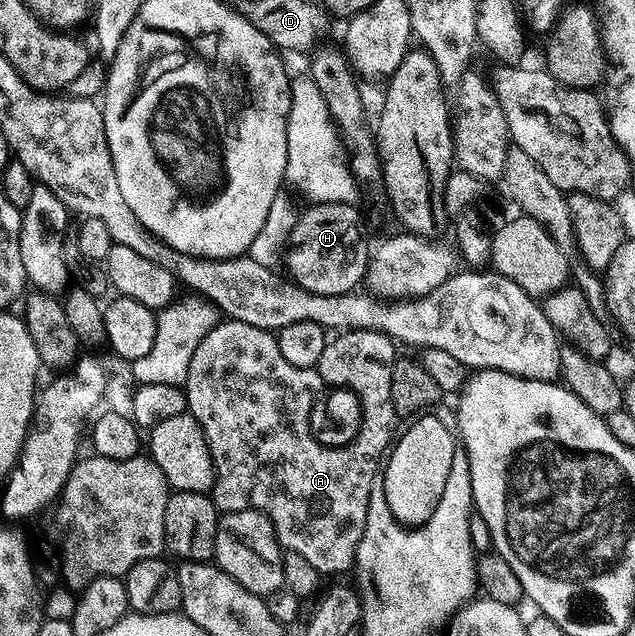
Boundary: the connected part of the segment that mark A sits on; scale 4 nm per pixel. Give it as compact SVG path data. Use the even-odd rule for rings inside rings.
M230 318L221 320L216 326L201 340L201 345L194 351L193 359L190 362L189 374L185 391L187 394L187 412L197 418L197 422L202 426L203 433L207 436L207 443L211 446L211 456L215 459L215 468L217 471L217 481L213 489L213 499L215 507L220 513L243 511L246 508L260 509L266 513L275 527L276 538L284 549L288 552L301 554L324 577L335 576L338 572L350 573L355 566L355 551L363 537L365 522L367 521L367 511L369 510L369 498L375 485L375 477L379 475L379 465L383 463L384 456L387 455L387 449L391 447L396 435L397 417L393 398L391 397L391 368L395 365L397 359L396 341L386 336L384 332L374 332L372 328L353 328L340 331L328 339L325 350L321 350L321 358L315 368L302 368L301 366L292 366L292 364L281 355L281 346L277 346L275 341L276 333L274 331L250 326L250 324L240 320ZM321 379L331 388L348 388L359 399L361 406L361 426L358 434L353 437L349 443L340 448L327 448L321 442L317 442L311 434L311 412L312 406L322 393Z

